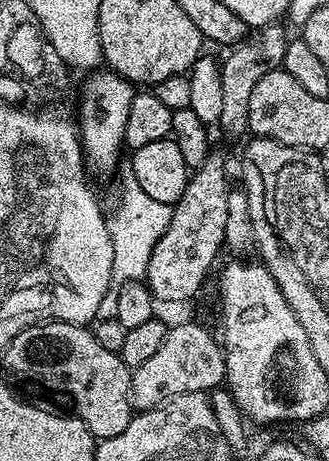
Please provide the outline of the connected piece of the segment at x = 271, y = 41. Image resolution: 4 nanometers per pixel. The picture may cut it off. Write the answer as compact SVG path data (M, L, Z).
M281 22L269 23L249 32L241 43L229 48L230 55L220 63L220 85L222 87L222 111L217 126L226 135L246 135L248 131L248 100L264 73L281 68L284 61L284 49L288 42L288 34Z

